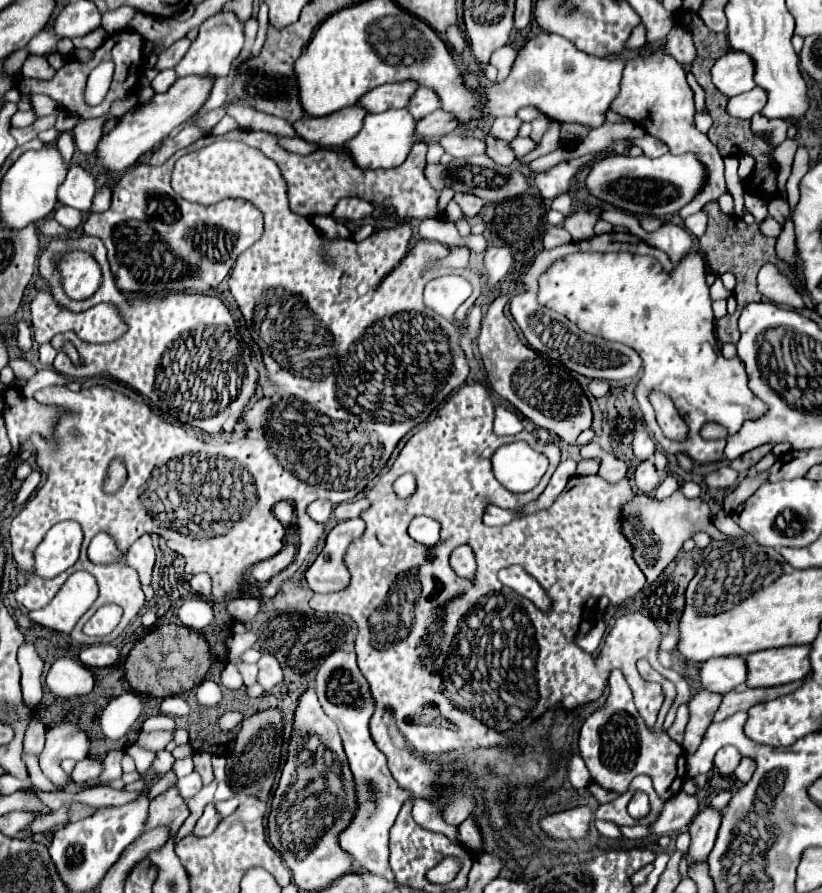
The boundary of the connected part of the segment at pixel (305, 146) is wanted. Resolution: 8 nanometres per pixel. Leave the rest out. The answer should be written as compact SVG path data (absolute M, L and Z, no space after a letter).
M280 138L280 144L282 144L282 148L290 150L290 152L298 152L298 154L310 154L310 152L314 152L316 148L320 148L318 144L306 142L306 140L302 140L302 138Z

